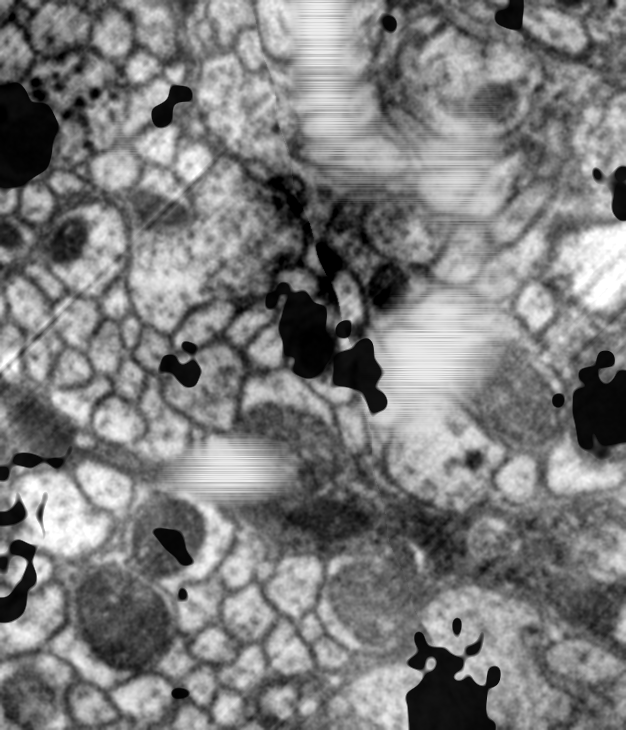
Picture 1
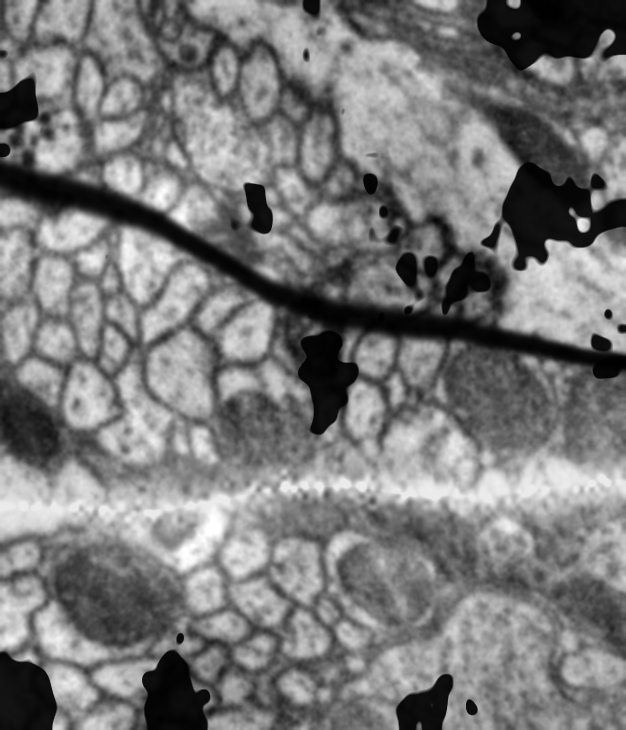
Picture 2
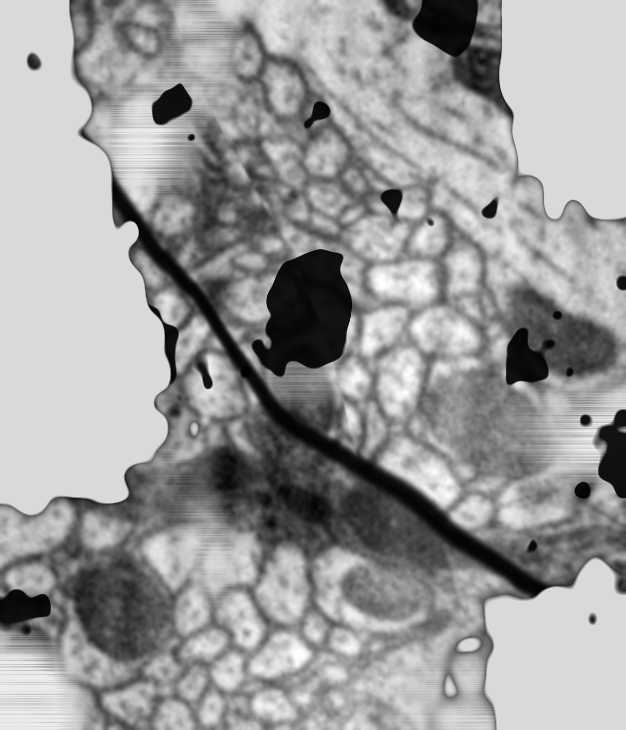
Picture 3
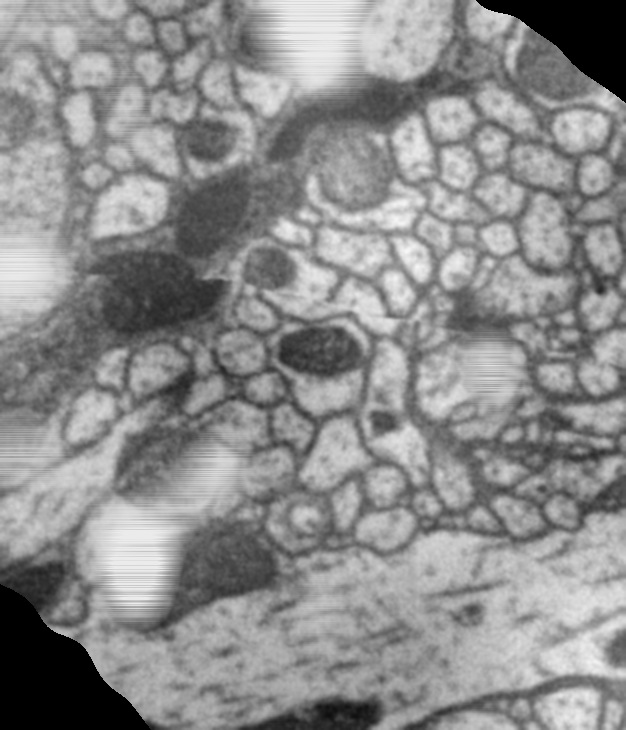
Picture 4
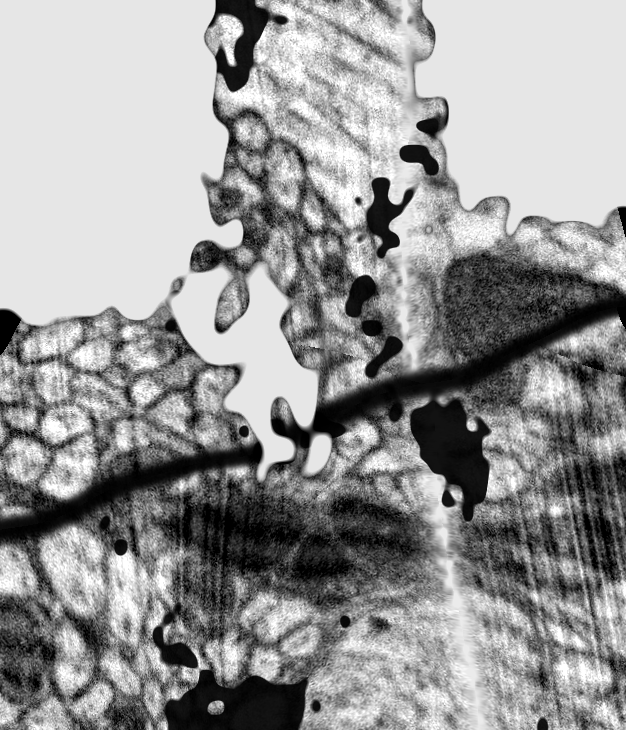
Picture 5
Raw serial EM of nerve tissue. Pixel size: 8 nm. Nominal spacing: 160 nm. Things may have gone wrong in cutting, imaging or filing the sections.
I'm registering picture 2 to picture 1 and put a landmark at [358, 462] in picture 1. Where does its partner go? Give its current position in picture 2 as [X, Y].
[336, 436]

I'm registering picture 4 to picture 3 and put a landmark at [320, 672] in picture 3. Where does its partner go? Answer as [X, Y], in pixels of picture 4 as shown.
[89, 141]

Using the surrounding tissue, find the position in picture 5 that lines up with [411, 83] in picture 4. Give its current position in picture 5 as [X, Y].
[50, 498]

